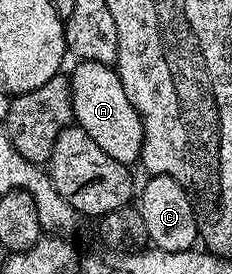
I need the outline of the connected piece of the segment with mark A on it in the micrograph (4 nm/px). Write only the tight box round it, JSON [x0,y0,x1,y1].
[69,59,143,166]

